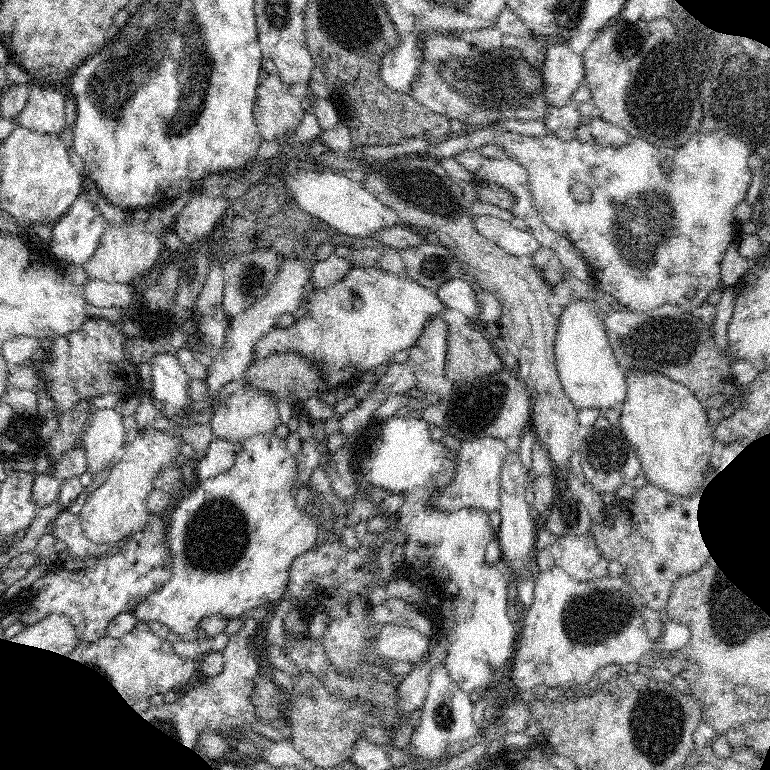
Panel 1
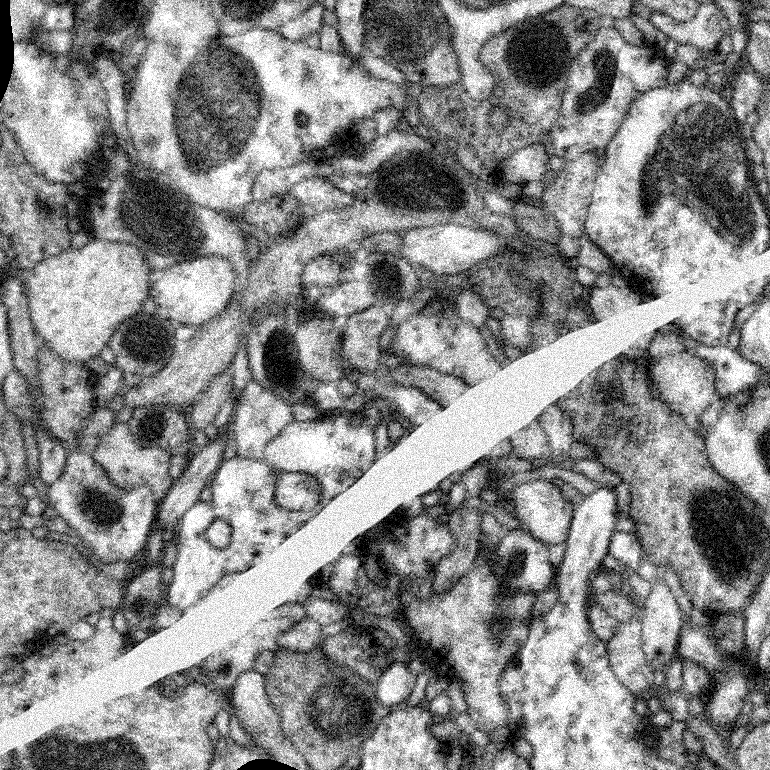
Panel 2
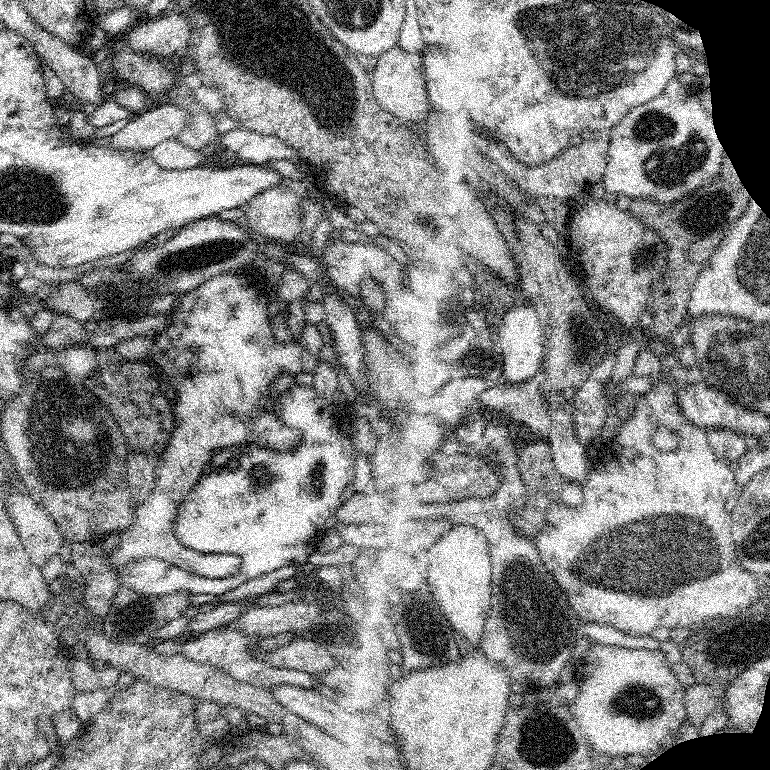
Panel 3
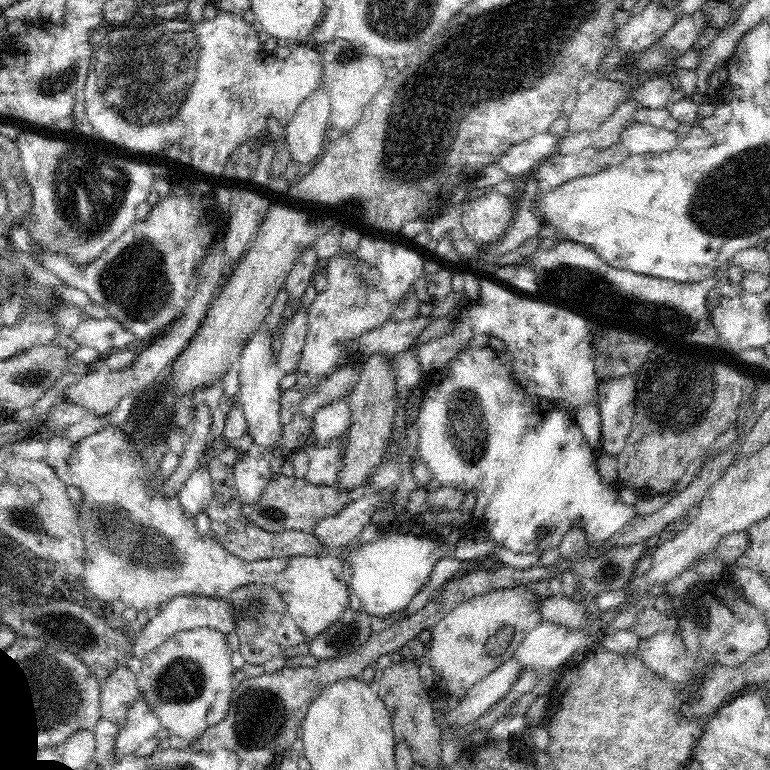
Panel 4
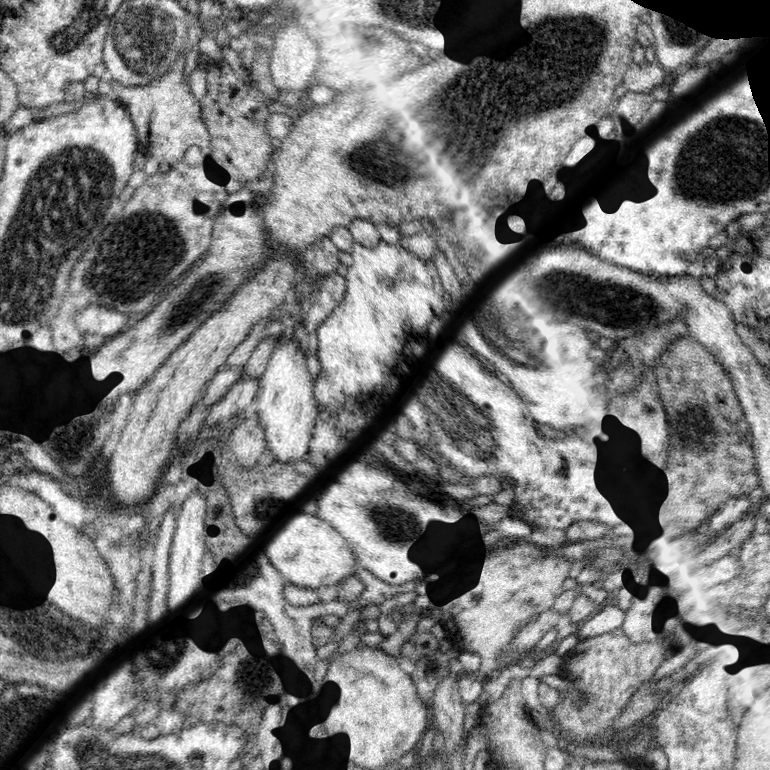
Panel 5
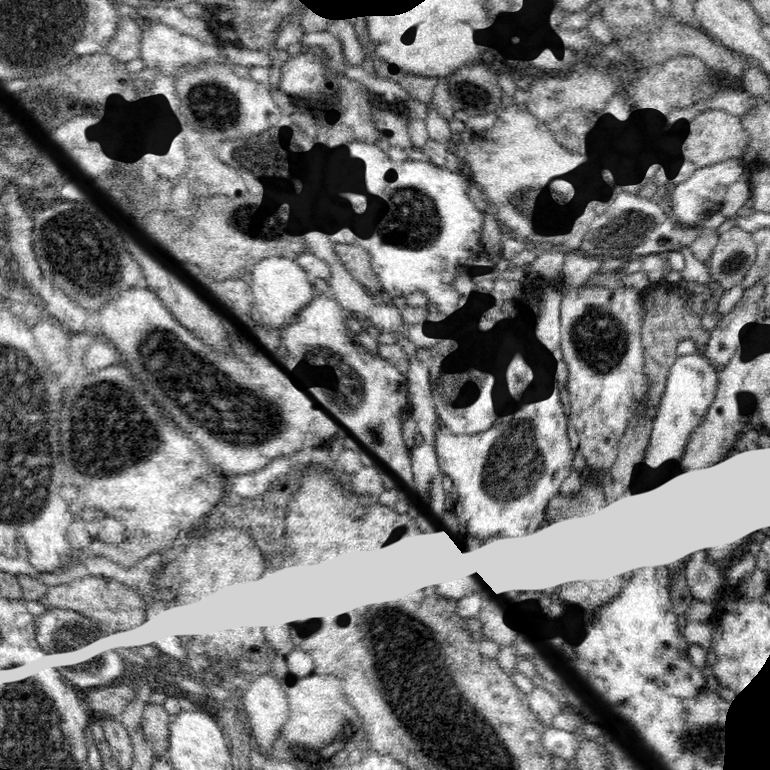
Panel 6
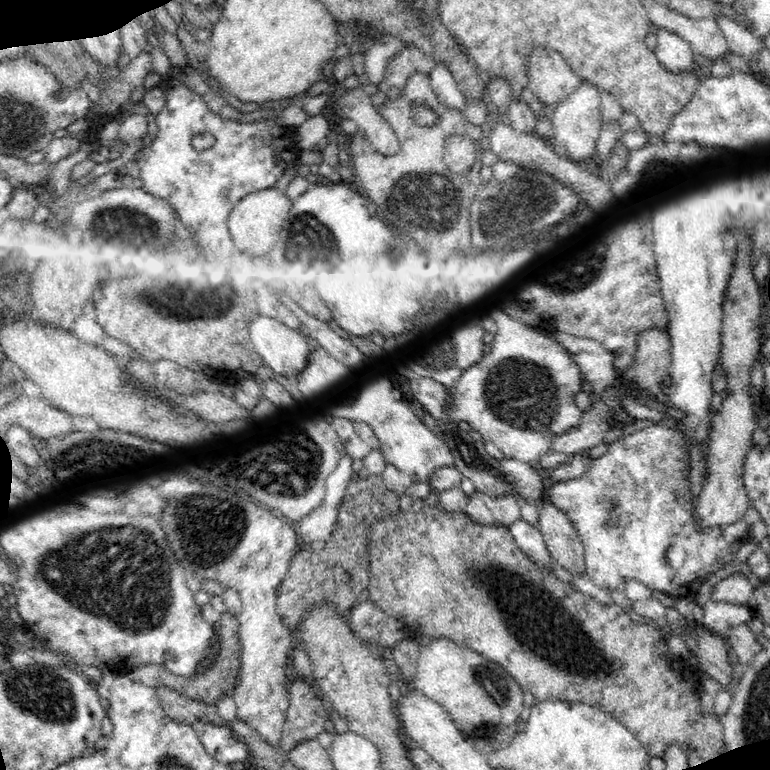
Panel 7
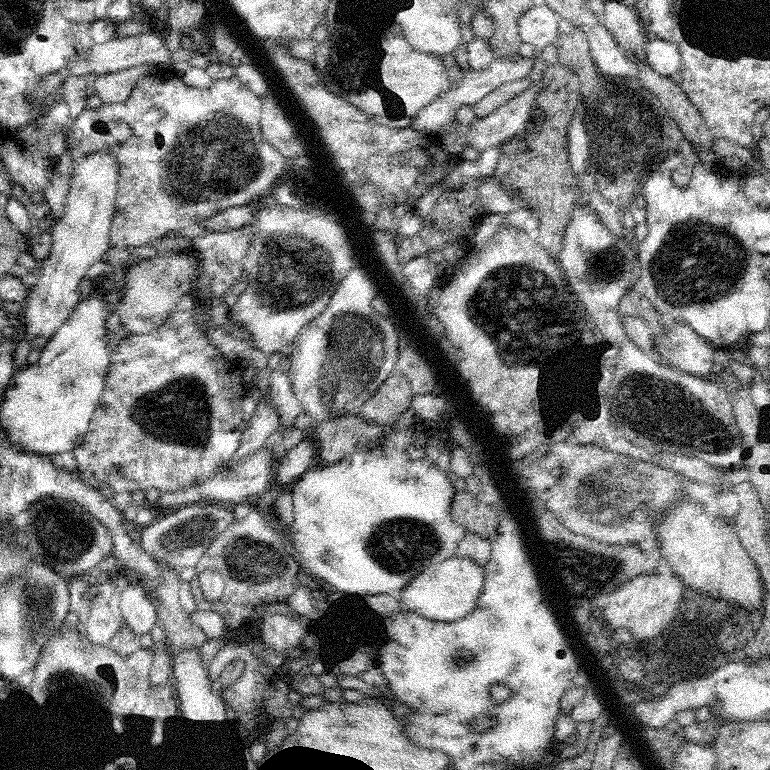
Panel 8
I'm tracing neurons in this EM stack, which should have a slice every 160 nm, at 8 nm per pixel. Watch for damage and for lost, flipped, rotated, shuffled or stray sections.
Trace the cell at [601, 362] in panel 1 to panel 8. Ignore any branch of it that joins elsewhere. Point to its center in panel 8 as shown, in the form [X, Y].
[444, 594]

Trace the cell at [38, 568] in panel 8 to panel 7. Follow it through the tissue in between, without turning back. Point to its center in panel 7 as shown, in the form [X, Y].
[674, 54]

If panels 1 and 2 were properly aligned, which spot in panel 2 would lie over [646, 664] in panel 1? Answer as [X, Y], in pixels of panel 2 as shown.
[19, 515]

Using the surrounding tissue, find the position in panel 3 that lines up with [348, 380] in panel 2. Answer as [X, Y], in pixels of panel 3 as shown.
[374, 425]

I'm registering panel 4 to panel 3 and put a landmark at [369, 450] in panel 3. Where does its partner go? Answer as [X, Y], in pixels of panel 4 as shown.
[402, 431]

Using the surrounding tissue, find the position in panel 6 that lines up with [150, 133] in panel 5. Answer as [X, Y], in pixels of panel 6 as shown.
[92, 550]

